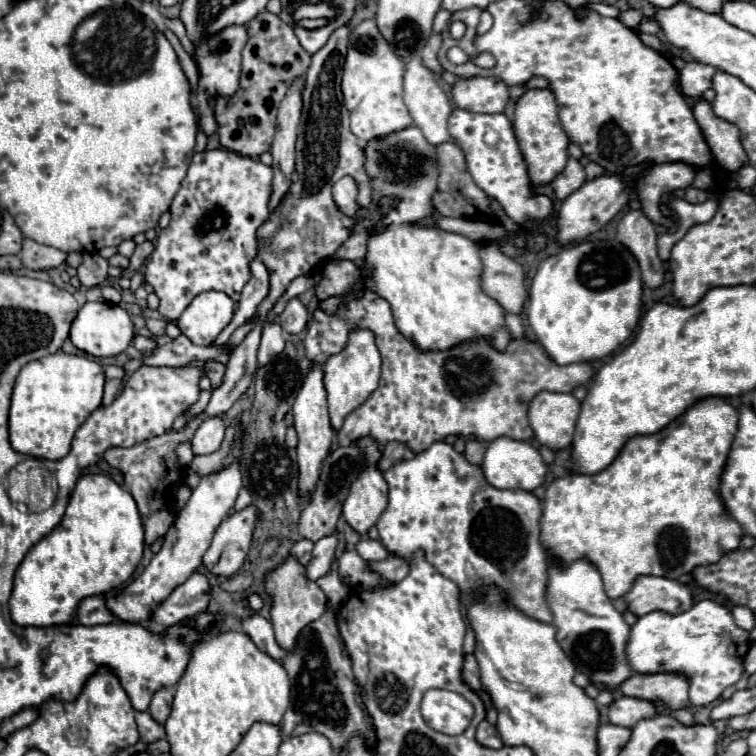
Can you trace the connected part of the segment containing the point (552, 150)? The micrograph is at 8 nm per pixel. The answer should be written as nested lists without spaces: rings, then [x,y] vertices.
[[[526,90],[518,98],[516,110],[514,110],[514,134],[524,154],[532,186],[544,186],[552,182],[554,176],[564,170],[564,164],[568,160],[566,146],[570,140],[560,126],[558,106],[550,90]]]

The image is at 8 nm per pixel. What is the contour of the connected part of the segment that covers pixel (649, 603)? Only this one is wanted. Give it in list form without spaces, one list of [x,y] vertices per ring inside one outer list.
[[[638,576],[624,600],[628,610],[636,616],[644,616],[654,610],[680,614],[694,604],[690,586],[658,576]]]

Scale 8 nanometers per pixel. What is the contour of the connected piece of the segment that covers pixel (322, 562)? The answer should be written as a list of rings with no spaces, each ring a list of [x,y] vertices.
[[[328,536],[328,538],[322,538],[314,544],[314,552],[312,552],[312,562],[308,562],[306,566],[306,576],[308,580],[316,582],[318,578],[322,578],[328,570],[330,570],[330,564],[334,560],[334,552],[336,552],[336,536]]]

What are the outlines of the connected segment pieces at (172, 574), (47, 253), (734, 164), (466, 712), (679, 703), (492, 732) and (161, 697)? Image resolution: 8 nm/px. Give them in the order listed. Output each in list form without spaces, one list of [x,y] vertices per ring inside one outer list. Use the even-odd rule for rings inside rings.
[[[238,462],[228,466],[226,470],[208,474],[200,480],[200,484],[194,488],[188,504],[176,514],[174,524],[164,536],[164,544],[158,554],[150,560],[146,570],[124,590],[120,590],[116,596],[108,598],[110,612],[122,620],[132,624],[142,624],[148,628],[150,616],[152,616],[152,602],[162,602],[176,586],[186,582],[186,578],[202,564],[202,556],[208,550],[214,530],[218,524],[232,512],[234,502],[238,498],[238,490],[242,486],[242,476],[238,472]]]
[[[26,238],[26,246],[20,252],[20,260],[22,260],[24,268],[50,270],[50,268],[64,264],[66,254],[62,250],[56,250],[56,248],[50,248],[50,246],[44,246],[44,244],[38,244],[38,242]]]
[[[698,98],[692,110],[700,130],[704,132],[706,142],[710,136],[710,150],[716,162],[728,172],[738,172],[746,164],[746,152],[742,148],[740,130],[734,124],[718,118],[712,112],[712,104],[704,98]]]
[[[432,688],[424,694],[420,714],[426,724],[442,734],[462,734],[474,714],[474,708],[460,694]]]
[[[634,674],[620,686],[620,692],[648,702],[662,702],[666,712],[688,706],[688,680],[678,674]]]
[[[482,720],[482,722],[478,724],[478,728],[476,728],[476,740],[478,740],[482,746],[486,746],[486,748],[494,748],[494,750],[504,746],[504,742],[502,742],[502,738],[500,738],[496,726],[488,724],[486,720]]]
[[[162,688],[162,690],[158,690],[158,692],[152,696],[152,702],[150,702],[148,712],[150,712],[150,716],[152,716],[158,724],[164,724],[164,722],[166,722],[168,714],[170,714],[172,698],[174,698],[174,694],[172,694],[170,688]]]

